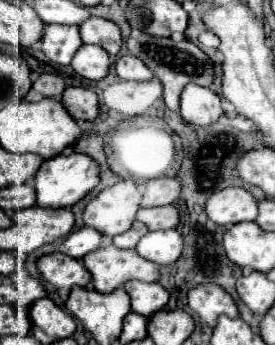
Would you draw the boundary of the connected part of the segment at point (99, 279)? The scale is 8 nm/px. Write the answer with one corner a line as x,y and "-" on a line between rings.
115,245
95,249
87,253
83,265
93,277
93,287
99,293
111,293
129,279
139,281
157,281
159,267
153,261
143,259
133,249
117,249

